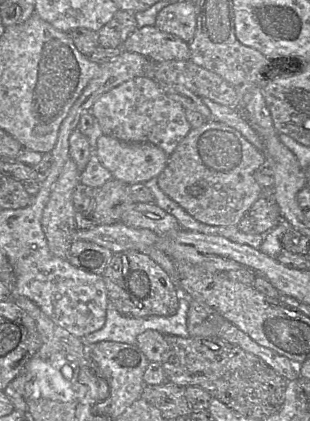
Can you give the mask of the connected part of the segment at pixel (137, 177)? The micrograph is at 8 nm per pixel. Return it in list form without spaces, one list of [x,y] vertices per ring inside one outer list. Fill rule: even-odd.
[[[106,135],[97,139],[95,154],[114,179],[129,185],[158,177],[169,159],[154,144],[124,142]]]

